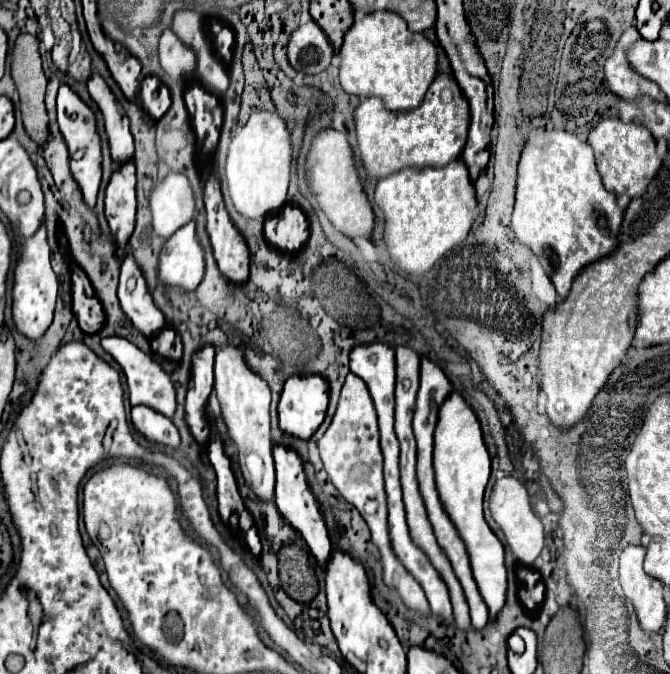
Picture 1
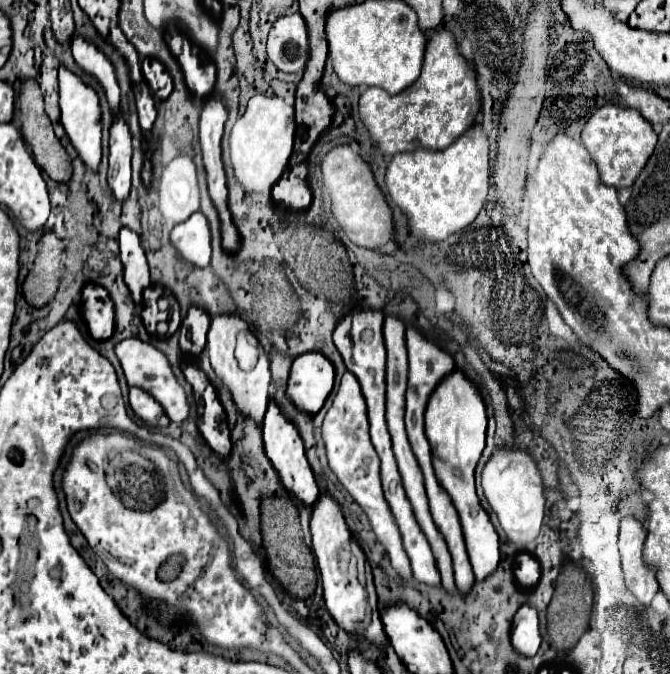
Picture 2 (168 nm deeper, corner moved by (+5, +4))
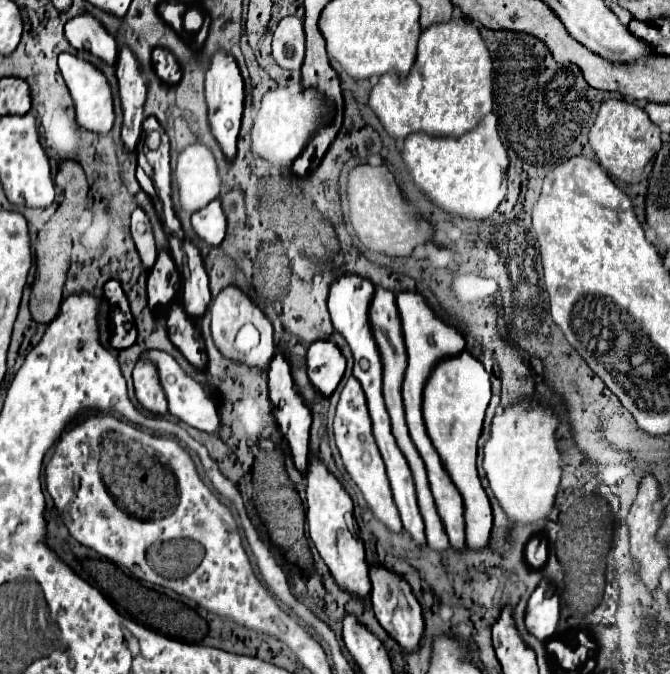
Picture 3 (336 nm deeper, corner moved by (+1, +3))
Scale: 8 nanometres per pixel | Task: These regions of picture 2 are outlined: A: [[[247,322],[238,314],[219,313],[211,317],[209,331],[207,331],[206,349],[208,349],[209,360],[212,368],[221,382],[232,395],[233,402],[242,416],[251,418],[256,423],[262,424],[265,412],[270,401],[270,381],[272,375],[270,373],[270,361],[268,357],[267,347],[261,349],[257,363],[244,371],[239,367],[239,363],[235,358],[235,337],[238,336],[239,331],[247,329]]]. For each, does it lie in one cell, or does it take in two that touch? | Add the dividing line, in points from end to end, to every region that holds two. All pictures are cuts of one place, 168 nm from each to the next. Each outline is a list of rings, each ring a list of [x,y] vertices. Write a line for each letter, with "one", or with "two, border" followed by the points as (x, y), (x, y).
A: one

